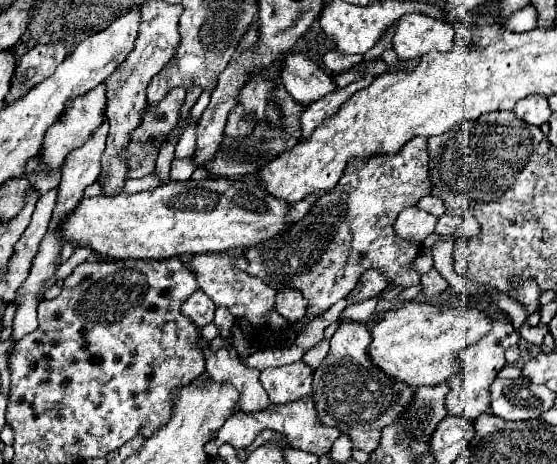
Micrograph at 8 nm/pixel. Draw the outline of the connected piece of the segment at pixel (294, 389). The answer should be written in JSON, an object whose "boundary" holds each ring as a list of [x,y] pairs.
{"boundary":[[[299,360],[286,367],[263,370],[260,381],[272,403],[292,403],[312,397],[312,373],[314,371]]]}

